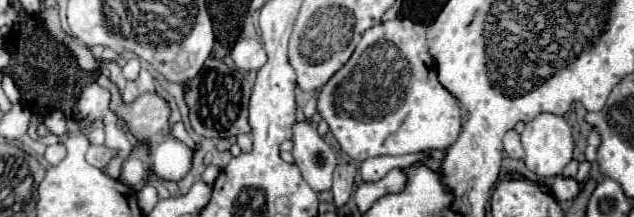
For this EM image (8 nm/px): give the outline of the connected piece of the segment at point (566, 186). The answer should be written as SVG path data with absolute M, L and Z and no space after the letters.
M558 175L558 177L556 177L556 181L554 181L554 185L552 185L552 195L554 195L558 201L574 199L578 193L580 193L578 181L574 181L572 177L564 177L564 175Z

